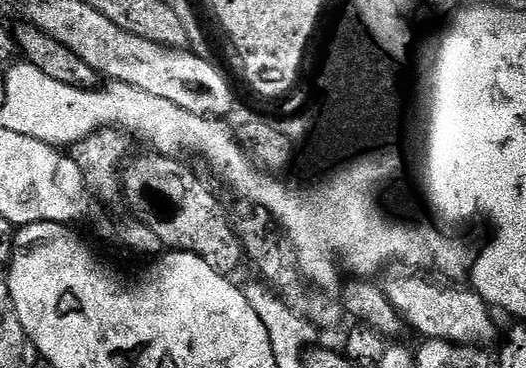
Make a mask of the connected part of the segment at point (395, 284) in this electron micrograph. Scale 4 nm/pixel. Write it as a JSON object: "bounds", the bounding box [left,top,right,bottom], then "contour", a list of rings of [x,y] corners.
{"bounds":[385,273,495,345],"contour":[[[419,273],[403,274],[407,275],[399,275],[385,283],[385,290],[389,301],[398,309],[399,316],[410,330],[412,327],[424,340],[491,345],[489,343],[495,339],[495,319],[491,316],[492,308],[479,296],[478,290],[463,288],[463,285],[444,285]]]}

